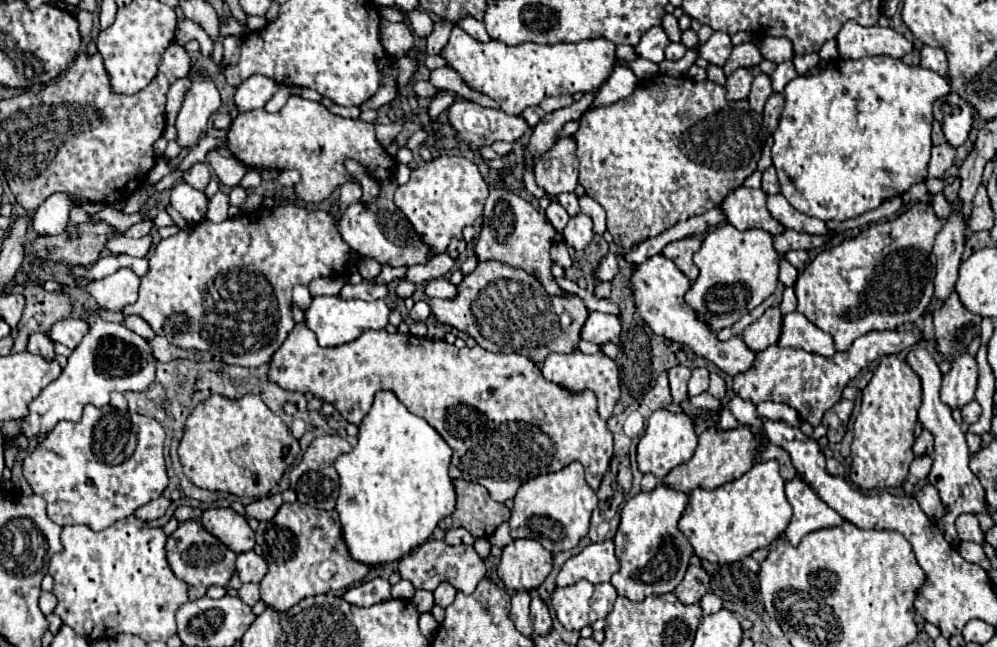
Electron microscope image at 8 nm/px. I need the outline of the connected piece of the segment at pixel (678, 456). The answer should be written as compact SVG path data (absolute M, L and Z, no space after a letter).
M660 409L652 413L652 417L648 419L648 427L640 437L638 457L636 457L638 469L642 473L652 473L658 479L664 479L674 467L686 463L694 455L696 445L698 445L698 435L692 419L686 413L670 413L666 409Z

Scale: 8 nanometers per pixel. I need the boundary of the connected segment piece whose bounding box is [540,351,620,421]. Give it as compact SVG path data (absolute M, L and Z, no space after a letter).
M572 351L568 355L560 355L560 353L552 353L546 357L544 365L542 365L542 375L544 379L562 385L564 389L572 391L572 393L582 393L586 389L590 389L596 399L598 399L598 415L600 419L610 419L612 417L612 409L620 397L620 375L618 375L618 367L612 359L608 359L602 351L594 353L594 355L584 355L582 351Z

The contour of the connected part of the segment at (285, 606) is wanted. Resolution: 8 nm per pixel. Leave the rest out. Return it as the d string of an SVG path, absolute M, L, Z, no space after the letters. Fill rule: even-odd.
M298 501L284 503L274 515L274 519L260 523L256 531L254 551L268 563L268 573L260 581L262 601L266 603L266 607L272 607L276 611L288 611L294 603L304 597L346 589L354 583L360 583L370 571L368 565L358 563L348 555L346 545L340 537L338 513L334 509L320 511ZM324 561L330 561L336 567L330 579L322 579L318 575L318 569Z

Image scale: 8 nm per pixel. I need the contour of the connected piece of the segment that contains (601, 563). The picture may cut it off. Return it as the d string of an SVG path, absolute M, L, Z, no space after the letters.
M612 541L592 543L562 565L556 577L556 585L566 587L580 579L588 579L590 583L604 583L604 581L610 581L612 573L616 573L618 567L620 565L614 555Z

